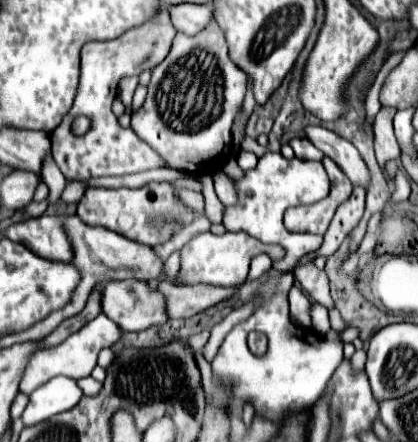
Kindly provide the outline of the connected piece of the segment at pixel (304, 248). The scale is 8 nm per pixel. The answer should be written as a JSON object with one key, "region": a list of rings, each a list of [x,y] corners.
{"region":[[[268,151],[258,159],[258,165],[252,171],[246,171],[242,179],[234,181],[234,185],[238,201],[236,205],[224,209],[222,223],[226,231],[244,231],[266,245],[280,245],[286,251],[286,255],[272,263],[276,271],[292,271],[302,255],[312,253],[322,245],[322,237],[292,233],[282,223],[282,215],[288,207],[312,205],[328,197],[330,179],[320,161],[302,161],[296,157],[288,161],[280,153]]]}

